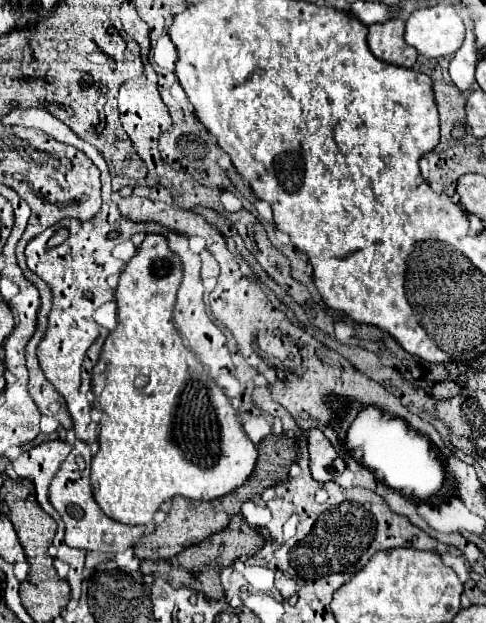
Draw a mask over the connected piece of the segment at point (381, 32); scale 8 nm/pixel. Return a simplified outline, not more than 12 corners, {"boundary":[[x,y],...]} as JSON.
{"boundary":[[404,21],[368,27],[370,51],[412,67],[418,51],[404,41]]}

